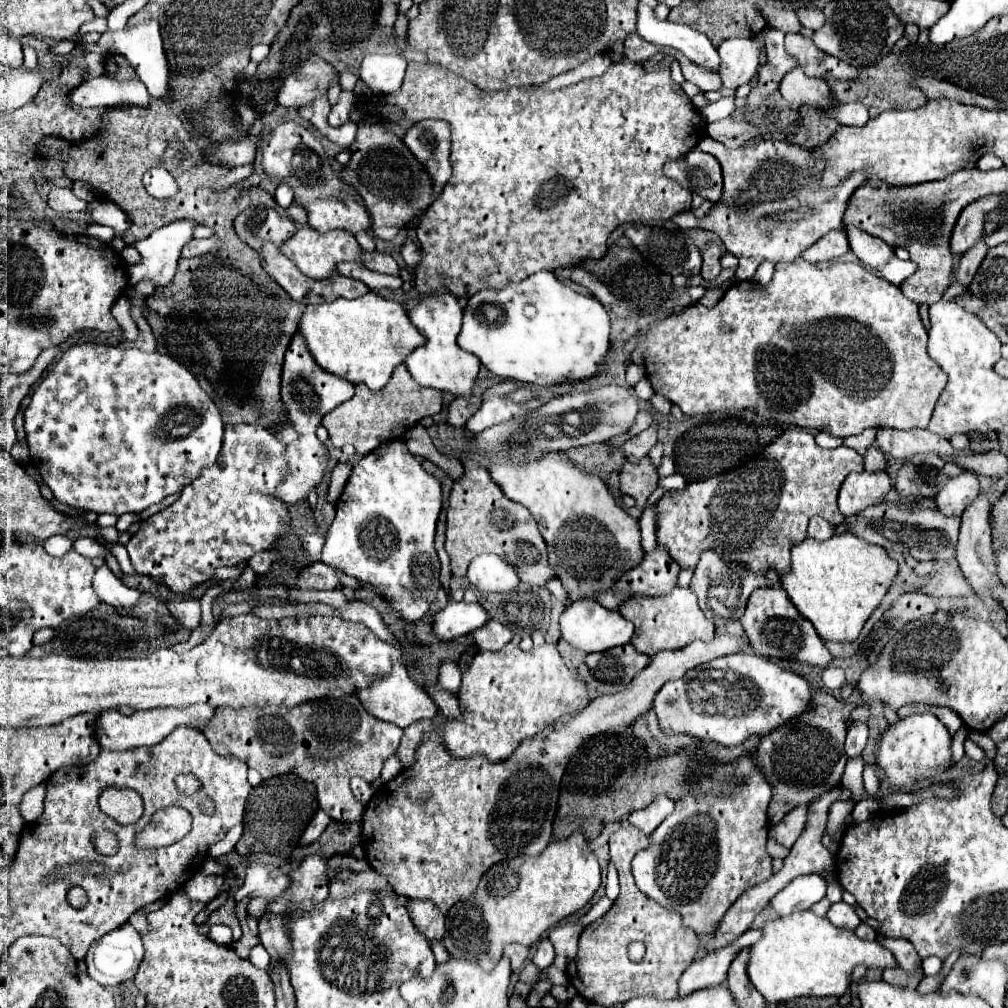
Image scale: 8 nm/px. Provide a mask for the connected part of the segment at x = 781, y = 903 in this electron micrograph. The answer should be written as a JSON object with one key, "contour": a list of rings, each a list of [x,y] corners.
{"contour":[[[800,875],[770,899],[770,907],[778,917],[782,917],[810,909],[822,899],[822,895],[826,895],[826,881],[820,875]]]}

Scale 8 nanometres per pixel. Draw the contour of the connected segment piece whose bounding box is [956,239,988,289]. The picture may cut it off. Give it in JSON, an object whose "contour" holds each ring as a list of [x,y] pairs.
{"contour":[[[980,239],[980,241],[978,241],[970,251],[966,251],[964,257],[960,259],[958,269],[956,269],[956,281],[958,281],[960,285],[964,285],[966,289],[968,289],[968,285],[970,285],[970,281],[972,281],[976,269],[980,267],[982,259],[986,257],[986,251],[988,251],[988,247],[984,245],[984,239]]]}

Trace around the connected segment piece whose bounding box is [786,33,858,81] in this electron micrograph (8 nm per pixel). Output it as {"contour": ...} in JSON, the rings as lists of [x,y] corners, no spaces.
{"contour":[[[788,33],[786,35],[786,51],[788,55],[798,59],[798,65],[804,69],[810,77],[820,79],[838,79],[838,81],[850,81],[858,77],[858,71],[840,59],[826,55],[820,51],[810,37],[802,33]]]}

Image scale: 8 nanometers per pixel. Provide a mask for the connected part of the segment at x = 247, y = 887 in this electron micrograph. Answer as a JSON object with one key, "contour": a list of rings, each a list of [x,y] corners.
{"contour":[[[250,865],[246,871],[246,881],[244,885],[236,891],[234,899],[236,902],[241,901],[246,895],[256,895],[256,897],[266,897],[268,903],[276,901],[282,891],[286,891],[290,885],[288,877],[276,877],[272,879],[262,865]]]}

